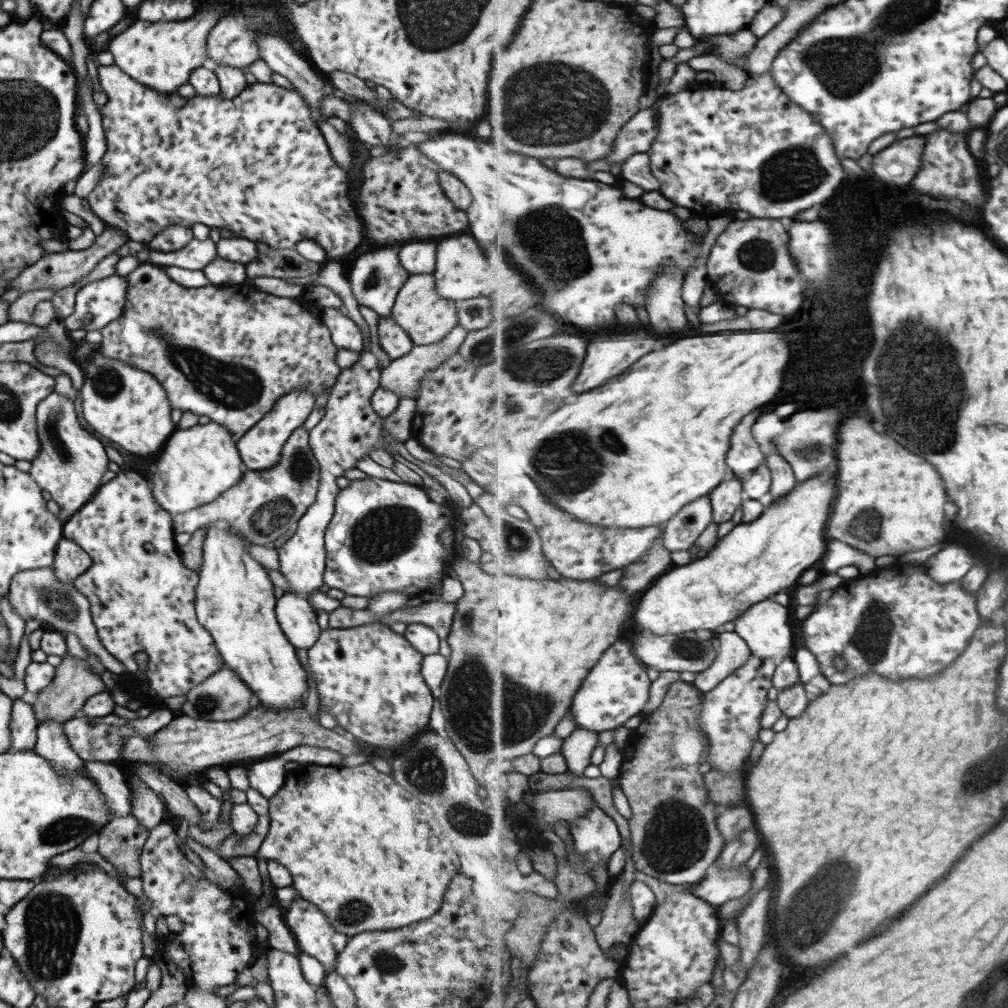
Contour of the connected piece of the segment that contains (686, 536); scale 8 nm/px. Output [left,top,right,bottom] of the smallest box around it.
[663,496,714,551]

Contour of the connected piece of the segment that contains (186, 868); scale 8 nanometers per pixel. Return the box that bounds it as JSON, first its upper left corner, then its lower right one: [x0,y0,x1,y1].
[138,823,254,993]

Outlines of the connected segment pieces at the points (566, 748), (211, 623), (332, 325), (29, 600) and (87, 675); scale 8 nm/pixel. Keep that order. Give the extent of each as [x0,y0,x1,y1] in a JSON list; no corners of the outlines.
[[561,728,599,776],[194,521,307,709],[319,308,361,351],[7,565,123,676],[32,654,106,724]]

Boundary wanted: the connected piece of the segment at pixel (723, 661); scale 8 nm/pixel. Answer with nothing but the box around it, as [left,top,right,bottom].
[694,627,752,693]

